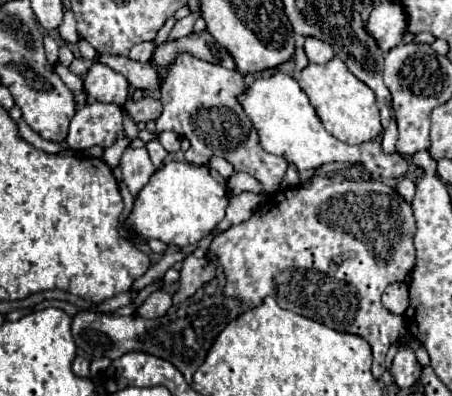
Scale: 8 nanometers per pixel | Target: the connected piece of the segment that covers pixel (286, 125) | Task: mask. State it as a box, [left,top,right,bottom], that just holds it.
[237,71,407,179]

